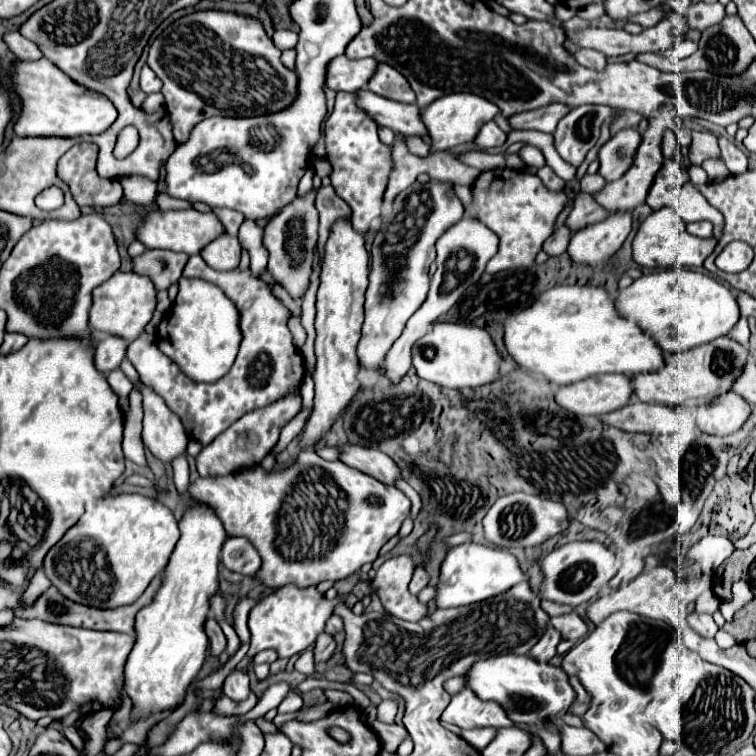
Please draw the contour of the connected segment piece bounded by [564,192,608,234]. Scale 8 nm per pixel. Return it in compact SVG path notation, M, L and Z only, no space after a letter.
M578 192L576 198L574 198L572 212L568 214L564 226L568 226L570 232L574 234L580 228L586 228L586 226L592 226L592 224L602 222L606 216L608 216L608 212L600 204L596 204L596 200L590 194Z

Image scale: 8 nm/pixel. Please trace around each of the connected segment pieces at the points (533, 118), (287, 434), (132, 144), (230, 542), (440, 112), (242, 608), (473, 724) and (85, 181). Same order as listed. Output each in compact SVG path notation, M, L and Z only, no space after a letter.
M550 104L550 106L544 106L540 110L532 110L532 112L522 112L522 114L516 114L510 120L512 128L514 130L540 130L540 132L546 132L546 134L552 134L558 120L570 112L568 106L558 106L558 104Z
M302 410L290 424L286 424L284 428L282 428L282 434L280 434L280 440L278 440L278 444L276 444L276 448L272 450L274 454L278 454L278 452L282 452L286 446L288 446L288 442L304 428L304 422L306 422L306 416L310 414L310 410Z
M128 126L118 134L118 142L116 142L114 154L118 158L126 158L136 146L138 146L138 130L134 126Z
M228 538L222 546L222 564L238 574L254 576L260 568L260 556L248 538Z
M466 92L446 94L446 96L434 100L428 108L422 110L422 122L424 122L426 130L428 130L430 140L432 140L430 154L450 150L454 146L472 142L476 138L476 134L480 132L482 124L492 120L496 114L498 114L498 108L494 108L494 104L482 100L482 98L474 96L474 94L466 94Z
M244 596L244 598L238 600L238 604L236 604L236 608L234 608L232 626L234 626L236 634L238 634L241 644L250 642L251 634L248 628L248 614L250 614L250 610L252 610L256 604L258 604L258 600L254 600L254 598L250 598L250 596Z
M462 690L460 694L452 696L450 704L442 712L442 720L456 724L462 730L472 730L472 728L502 728L502 726L512 726L514 722L506 716L500 704L494 702L482 702L476 700L474 692Z
M90 142L74 144L58 162L58 176L70 186L80 208L104 208L122 200L122 186L116 178L106 180L96 172L98 146Z

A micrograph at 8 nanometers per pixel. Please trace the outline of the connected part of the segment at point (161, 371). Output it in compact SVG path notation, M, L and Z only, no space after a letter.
M195 254L190 256L182 274L186 278L202 278L206 282L218 284L240 310L240 330L244 338L240 342L240 352L234 366L226 376L212 384L194 382L158 350L156 340L152 340L152 334L148 332L142 332L142 336L128 344L126 358L138 370L144 384L150 384L166 400L168 408L178 414L186 428L186 434L194 440L200 440L202 444L210 444L220 432L224 432L244 414L256 408L264 408L284 396L300 394L300 386L304 380L304 358L302 352L296 350L296 346L292 344L292 332L288 330L290 310L272 294L268 284L252 276L250 268L218 272L210 268L199 254Z

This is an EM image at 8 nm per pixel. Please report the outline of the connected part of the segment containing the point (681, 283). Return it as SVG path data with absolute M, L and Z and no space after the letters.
M668 268L636 278L614 298L616 312L656 340L664 352L684 352L726 336L740 318L732 292L714 278L687 268Z

